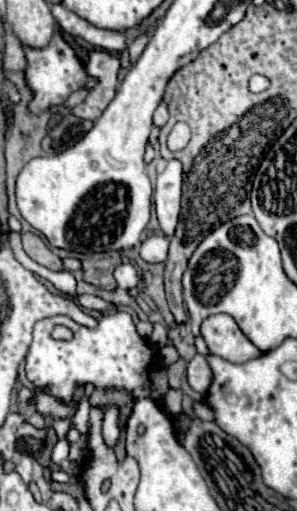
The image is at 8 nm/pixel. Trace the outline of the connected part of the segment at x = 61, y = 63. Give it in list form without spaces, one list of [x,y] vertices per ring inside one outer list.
[[[55,33],[53,39],[41,49],[23,47],[23,51],[25,51],[25,59],[27,59],[25,83],[31,89],[31,101],[29,101],[31,115],[41,115],[43,111],[47,111],[51,107],[59,107],[77,89],[91,91],[97,85],[97,79],[87,73],[85,65],[81,63],[81,59],[75,55],[73,47],[63,39],[61,33]]]

